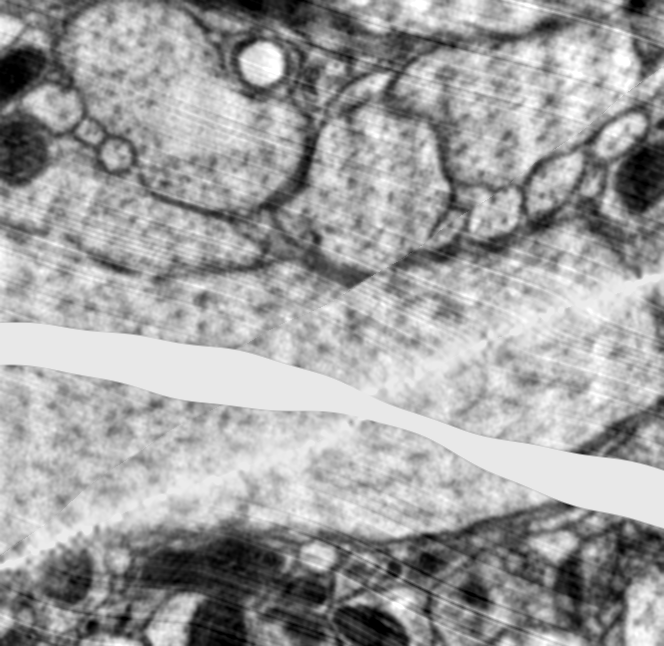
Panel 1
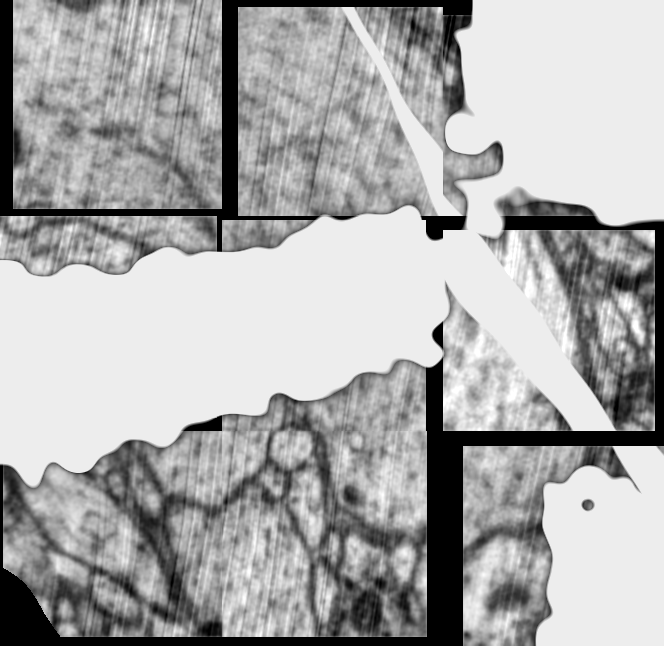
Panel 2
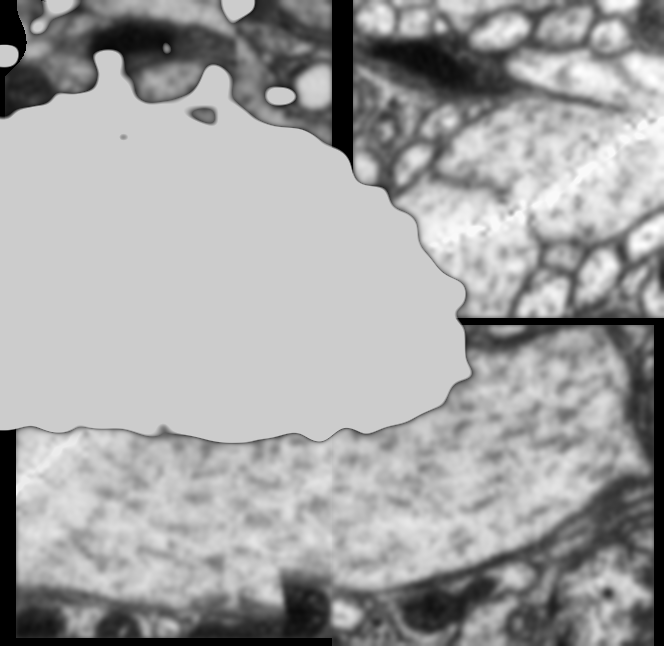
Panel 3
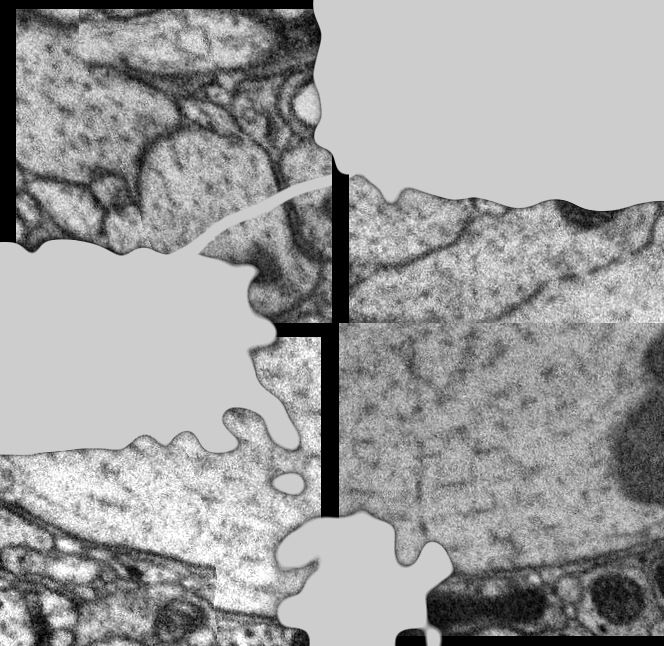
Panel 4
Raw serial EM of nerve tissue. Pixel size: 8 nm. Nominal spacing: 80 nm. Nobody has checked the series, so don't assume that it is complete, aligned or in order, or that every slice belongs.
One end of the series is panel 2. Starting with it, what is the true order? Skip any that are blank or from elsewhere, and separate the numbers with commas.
2, 4, 1, 3

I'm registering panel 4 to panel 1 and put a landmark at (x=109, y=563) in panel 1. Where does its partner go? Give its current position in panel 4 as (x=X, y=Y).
(x=571, y=591)

